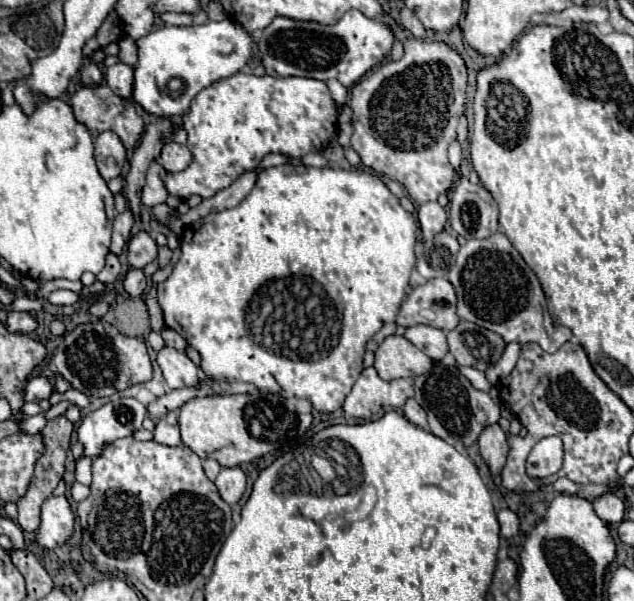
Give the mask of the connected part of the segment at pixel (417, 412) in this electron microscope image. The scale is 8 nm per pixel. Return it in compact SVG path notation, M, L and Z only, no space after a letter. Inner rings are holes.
M410 398L410 400L406 402L406 406L404 406L404 416L406 416L412 424L416 424L416 426L420 426L420 428L424 428L424 426L428 424L428 416L426 416L424 408L422 408L414 398Z

